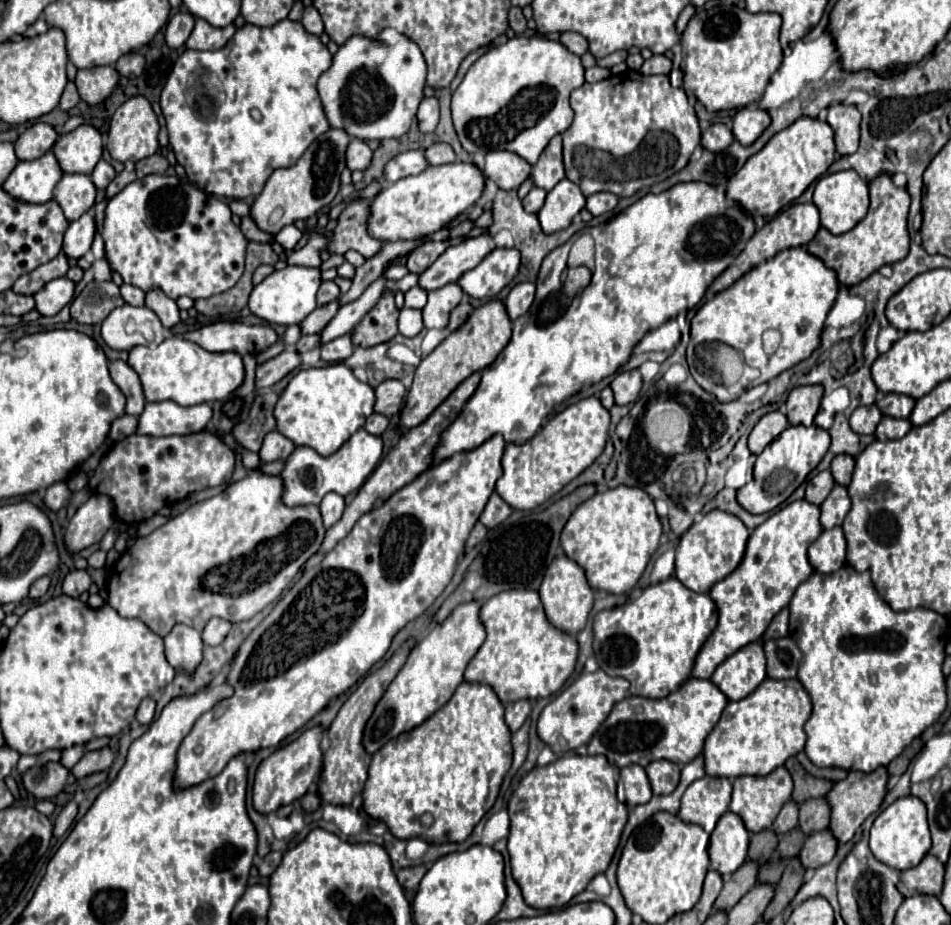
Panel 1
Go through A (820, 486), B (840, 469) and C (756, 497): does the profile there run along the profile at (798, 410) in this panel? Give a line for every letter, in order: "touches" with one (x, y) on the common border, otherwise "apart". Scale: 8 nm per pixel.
A: apart
B: apart
C: touches (797, 424)

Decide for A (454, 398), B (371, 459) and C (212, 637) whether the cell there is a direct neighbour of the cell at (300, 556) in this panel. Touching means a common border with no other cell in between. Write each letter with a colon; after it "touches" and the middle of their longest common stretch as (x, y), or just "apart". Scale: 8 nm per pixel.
A: touches (322, 540)
B: touches (288, 504)
C: touches (217, 616)

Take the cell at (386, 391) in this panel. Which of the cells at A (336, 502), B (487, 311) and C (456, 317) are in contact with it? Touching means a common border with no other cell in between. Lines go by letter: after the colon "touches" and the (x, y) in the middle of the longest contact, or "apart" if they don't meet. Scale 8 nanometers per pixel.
A: apart
B: touches (404, 399)
C: apart

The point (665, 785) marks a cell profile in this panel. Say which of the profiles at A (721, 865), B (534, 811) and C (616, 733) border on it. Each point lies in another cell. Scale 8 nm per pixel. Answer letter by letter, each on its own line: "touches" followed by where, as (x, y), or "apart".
A: apart
B: apart
C: touches (665, 760)

